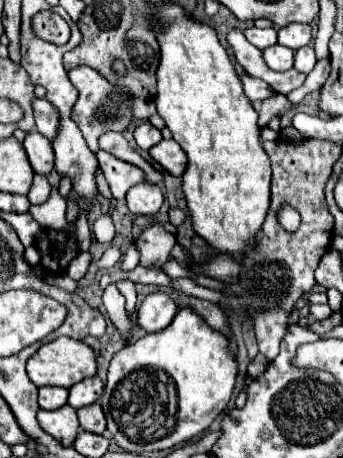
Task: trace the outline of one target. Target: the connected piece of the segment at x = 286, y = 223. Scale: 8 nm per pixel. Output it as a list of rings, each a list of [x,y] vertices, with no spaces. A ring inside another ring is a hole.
[[[281,205],[281,209],[277,211],[277,221],[285,231],[295,231],[299,227],[299,223],[301,223],[301,217],[293,207]]]

